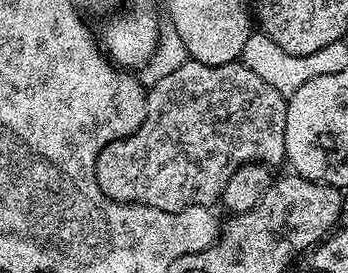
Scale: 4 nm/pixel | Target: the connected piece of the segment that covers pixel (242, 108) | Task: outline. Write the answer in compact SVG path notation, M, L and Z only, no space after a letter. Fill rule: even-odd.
M187 59L180 67L176 67L176 71L172 71L172 75L164 75L164 79L160 79L160 83L149 86L146 94L144 123L140 123L136 132L119 141L108 143L100 151L100 155L96 159L96 183L100 187L100 191L104 191L104 195L108 195L108 199L122 201L125 205L147 205L156 207L156 211L168 211L169 213L179 213L188 207L197 205L213 206L215 204L213 201L217 202L221 198L224 187L228 187L228 179L232 179L232 175L236 175L236 171L241 165L261 163L267 167L275 167L274 165L283 164L286 161L286 148L284 147L286 102L287 98L280 91L276 91L276 87L264 83L264 79L260 79L260 75L256 75L256 71L252 71L247 65L238 61L227 65L205 65L199 61Z

